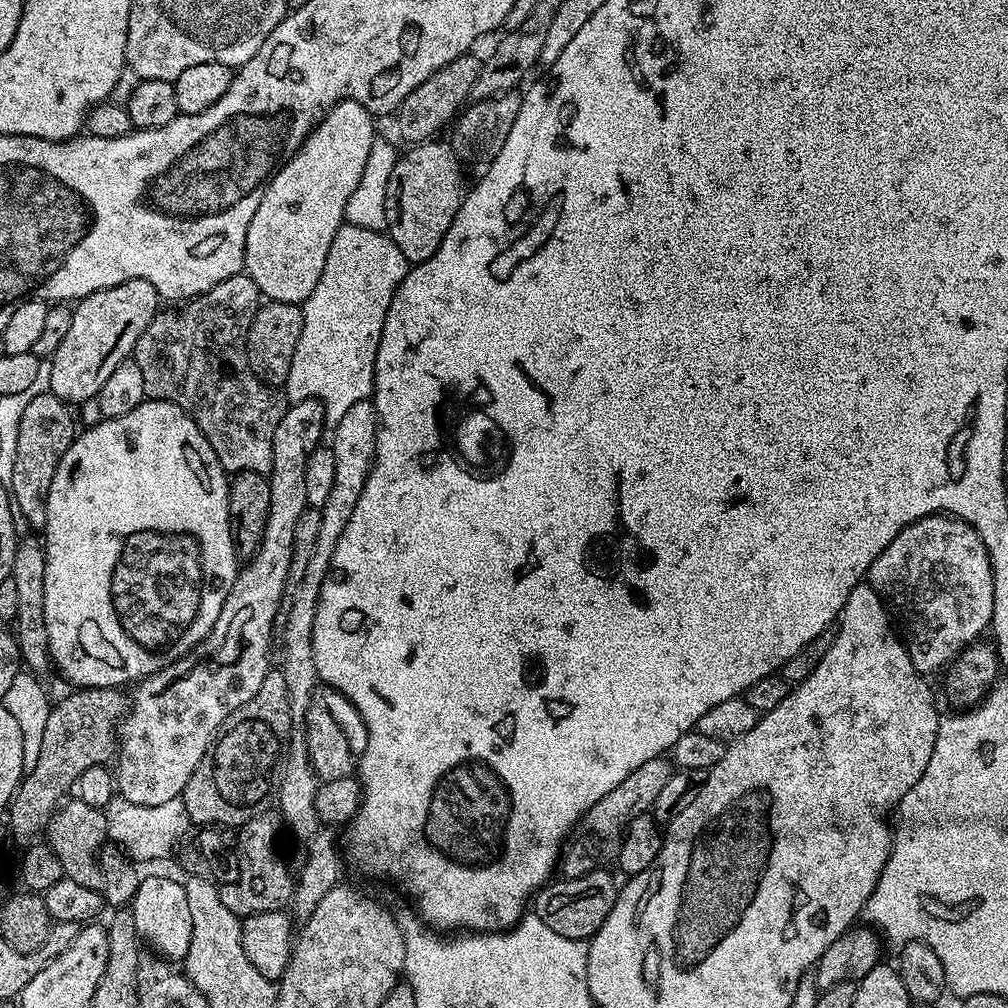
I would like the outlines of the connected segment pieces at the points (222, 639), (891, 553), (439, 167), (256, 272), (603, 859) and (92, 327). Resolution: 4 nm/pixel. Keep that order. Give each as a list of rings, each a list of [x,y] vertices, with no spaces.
[[[297,400],[285,407],[282,422],[278,422],[278,430],[274,430],[274,458],[272,470],[267,475],[270,510],[258,550],[237,571],[234,586],[222,606],[222,614],[218,614],[218,622],[214,622],[208,637],[187,656],[168,664],[161,672],[135,685],[136,693],[131,693],[128,710],[120,721],[118,755],[114,761],[119,795],[130,803],[152,807],[179,797],[186,782],[190,782],[190,774],[194,774],[214,737],[223,729],[224,719],[234,714],[238,706],[246,706],[246,702],[258,694],[262,678],[266,678],[270,670],[268,647],[272,644],[272,627],[275,624],[277,627],[286,600],[284,587],[289,587],[290,584],[288,575],[294,548],[294,529],[298,526],[298,518],[302,518],[302,514],[309,508],[306,502],[306,458],[321,443],[320,435],[325,435],[325,432],[324,408],[317,400]]]
[[[937,514],[906,526],[898,538],[874,558],[866,580],[888,605],[910,658],[921,674],[943,673],[969,644],[977,643],[983,637],[980,635],[989,631],[994,610],[992,566],[988,548],[965,520]]]
[[[433,138],[425,143],[407,149],[408,153],[397,159],[394,170],[390,173],[390,182],[386,185],[386,234],[402,250],[409,265],[426,262],[442,246],[442,238],[446,238],[446,230],[450,230],[450,222],[454,222],[454,214],[458,214],[462,199],[460,188],[460,168],[462,161],[456,157],[451,143],[439,144]]]
[[[353,100],[338,102],[313,128],[311,134],[304,140],[304,145],[282,164],[271,180],[264,185],[262,202],[258,202],[258,210],[254,210],[254,218],[250,218],[250,230],[246,230],[243,271],[252,279],[254,286],[258,286],[260,295],[265,301],[277,300],[278,302],[303,305],[304,300],[310,298],[310,294],[314,294],[314,286],[318,286],[318,278],[322,278],[322,266],[326,266],[326,254],[330,254],[330,242],[334,242],[334,234],[338,234],[338,230],[346,222],[344,219],[346,202],[350,202],[350,194],[354,194],[354,190],[362,178],[362,170],[366,170],[366,158],[370,158],[372,145],[378,139],[378,133],[376,133],[375,126],[372,125],[372,120],[374,120],[373,113],[367,112],[358,102]]]
[[[659,756],[642,762],[634,774],[622,778],[606,798],[598,798],[590,810],[573,826],[566,837],[566,847],[558,861],[558,868],[567,878],[578,878],[587,872],[601,871],[608,863],[615,861],[620,854],[620,843],[624,841],[624,832],[634,818],[651,813],[656,807],[656,799],[662,786],[670,782],[674,765],[671,759]]]
[[[131,280],[118,286],[103,288],[79,301],[72,310],[70,331],[66,333],[62,346],[58,346],[56,353],[51,356],[49,364],[52,365],[49,368],[47,365],[46,368],[46,380],[48,376],[49,384],[47,387],[52,395],[69,406],[81,406],[88,400],[95,400],[98,390],[102,390],[106,378],[110,378],[110,373],[118,366],[118,362],[133,355],[142,330],[150,326],[160,303],[161,298],[154,290],[154,286],[150,286],[150,282],[145,280]]]

